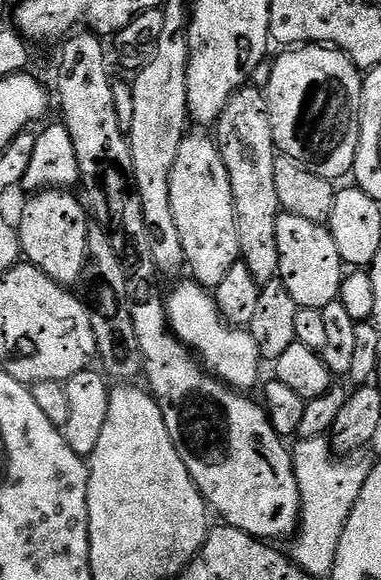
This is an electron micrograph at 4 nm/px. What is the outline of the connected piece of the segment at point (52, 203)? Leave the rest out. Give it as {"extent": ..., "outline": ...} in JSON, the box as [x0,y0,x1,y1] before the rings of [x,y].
{"extent":[16,188,91,287],"outline":[[[68,188],[43,189],[32,194],[33,197],[21,209],[21,221],[16,222],[17,234],[21,240],[21,256],[28,264],[42,269],[55,283],[66,287],[73,287],[80,282],[81,273],[85,269],[87,259],[87,231],[91,217],[83,204],[82,198],[77,197]]]}

